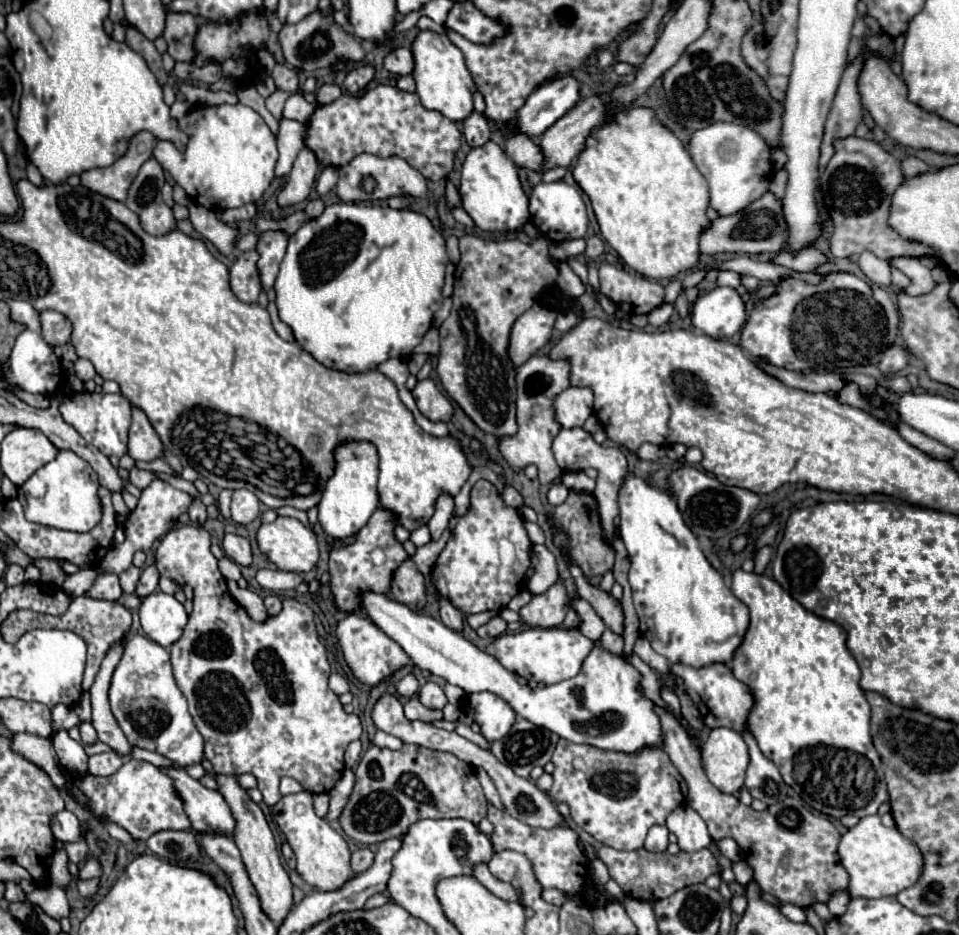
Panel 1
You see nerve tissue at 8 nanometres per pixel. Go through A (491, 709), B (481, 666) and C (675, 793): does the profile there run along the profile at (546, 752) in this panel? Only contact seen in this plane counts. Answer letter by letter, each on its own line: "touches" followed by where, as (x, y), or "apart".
A: touches (503, 737)
B: touches (539, 726)
C: touches (554, 749)

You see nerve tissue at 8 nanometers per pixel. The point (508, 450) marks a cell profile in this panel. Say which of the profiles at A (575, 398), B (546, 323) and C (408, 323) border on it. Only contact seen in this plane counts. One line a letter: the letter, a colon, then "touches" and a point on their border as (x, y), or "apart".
A: touches (554, 410)
B: touches (529, 358)
C: apart

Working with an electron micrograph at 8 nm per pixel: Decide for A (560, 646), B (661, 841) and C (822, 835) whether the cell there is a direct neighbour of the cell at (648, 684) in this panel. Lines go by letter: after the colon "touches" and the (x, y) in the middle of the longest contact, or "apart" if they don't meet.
A: apart
B: apart
C: touches (662, 706)

